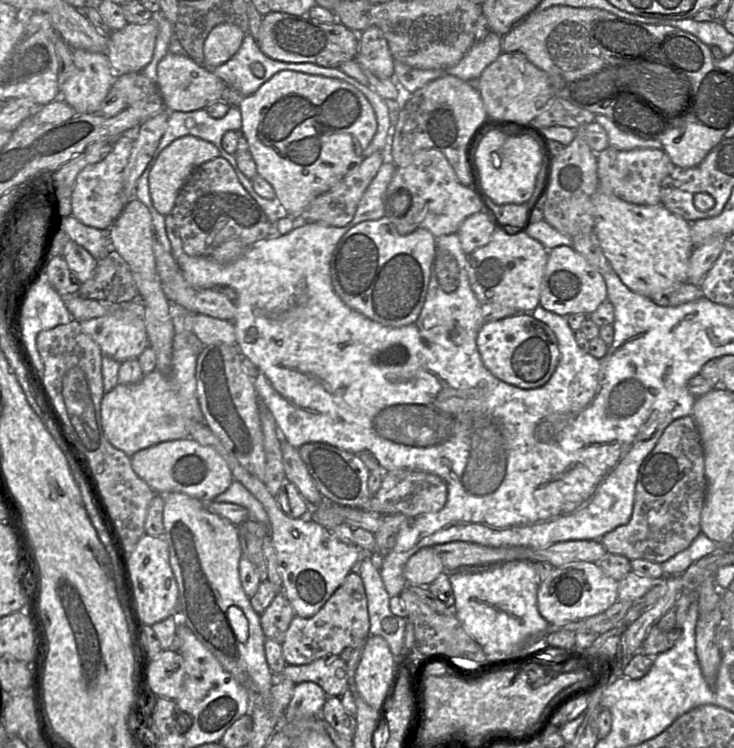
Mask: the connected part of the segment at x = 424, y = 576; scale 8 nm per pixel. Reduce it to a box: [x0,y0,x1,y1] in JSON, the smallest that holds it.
[403,547,444,588]

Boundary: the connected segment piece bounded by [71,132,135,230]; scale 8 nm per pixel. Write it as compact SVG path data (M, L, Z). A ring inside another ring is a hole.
M122 134L113 149L100 162L86 166L77 176L72 193L72 216L86 226L109 230L122 213L126 204L123 196L123 171L126 167L134 134Z

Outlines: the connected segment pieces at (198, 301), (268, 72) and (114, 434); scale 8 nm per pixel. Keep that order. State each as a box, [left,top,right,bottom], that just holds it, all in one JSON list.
[[153,240,236,320],[210,32,373,108],[101,346,204,457]]

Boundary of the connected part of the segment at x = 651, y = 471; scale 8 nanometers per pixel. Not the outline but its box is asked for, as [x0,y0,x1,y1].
[600,416,706,563]

